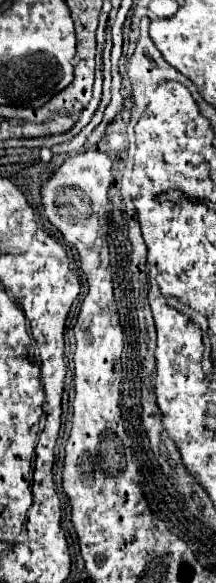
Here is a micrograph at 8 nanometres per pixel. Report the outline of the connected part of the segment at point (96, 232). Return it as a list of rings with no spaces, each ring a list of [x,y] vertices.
[[[85,152],[85,154],[75,154],[71,158],[67,158],[57,170],[55,174],[43,182],[41,186],[41,204],[45,210],[47,220],[63,234],[63,238],[77,248],[79,252],[79,260],[81,260],[81,270],[87,278],[89,288],[103,288],[103,284],[107,284],[107,280],[111,280],[111,266],[109,266],[109,246],[107,246],[107,214],[105,208],[111,208],[109,200],[107,200],[107,190],[111,186],[111,166],[113,160],[107,154],[101,152]]]

